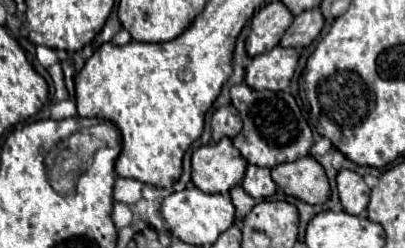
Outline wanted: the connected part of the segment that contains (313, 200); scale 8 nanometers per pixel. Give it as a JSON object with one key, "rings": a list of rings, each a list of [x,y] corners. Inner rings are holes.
{"rings":[[[311,155],[297,159],[293,163],[273,167],[271,177],[287,195],[297,197],[309,205],[323,205],[331,193],[321,163]]]}

